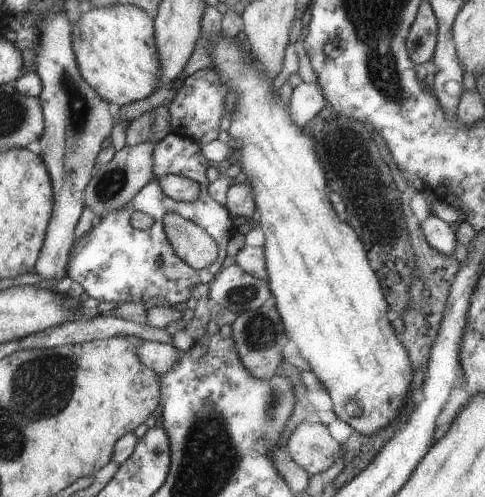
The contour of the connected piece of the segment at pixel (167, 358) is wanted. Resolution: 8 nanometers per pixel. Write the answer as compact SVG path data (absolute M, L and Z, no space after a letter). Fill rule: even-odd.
M144 341L138 349L140 360L159 375L179 362L180 353L174 345L156 341Z

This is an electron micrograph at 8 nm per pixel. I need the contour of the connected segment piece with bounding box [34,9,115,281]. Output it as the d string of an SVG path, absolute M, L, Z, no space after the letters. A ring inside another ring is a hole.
M62 11L47 12L44 17L39 17L41 32L41 45L35 50L35 73L42 81L42 90L38 96L43 114L43 131L36 140L35 149L46 165L51 185L53 188L53 211L51 221L47 226L46 238L43 242L41 253L36 261L35 272L43 279L62 280L67 276L67 264L70 251L74 244L74 228L82 211L85 209L83 192L92 176L92 168L97 162L98 153L103 149L104 140L111 136L115 127L115 120L108 111L108 103L83 79L77 65L75 52L71 43L72 24Z

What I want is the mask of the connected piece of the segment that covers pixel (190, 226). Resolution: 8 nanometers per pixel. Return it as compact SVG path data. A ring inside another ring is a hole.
M166 213L163 229L174 252L192 268L203 269L216 262L219 246L203 228L176 213Z

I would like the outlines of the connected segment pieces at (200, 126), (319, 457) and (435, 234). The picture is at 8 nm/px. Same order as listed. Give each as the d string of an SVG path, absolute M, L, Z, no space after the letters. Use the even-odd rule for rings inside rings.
M210 67L200 69L180 82L176 96L168 106L171 132L187 136L198 142L203 148L208 142L216 140L220 129L220 120L224 116L224 100L227 88L220 75Z
M311 422L300 423L289 435L285 447L291 459L311 476L330 468L334 454L342 450L326 425Z
M432 213L421 224L423 237L440 254L452 257L456 250L456 235L450 224Z

